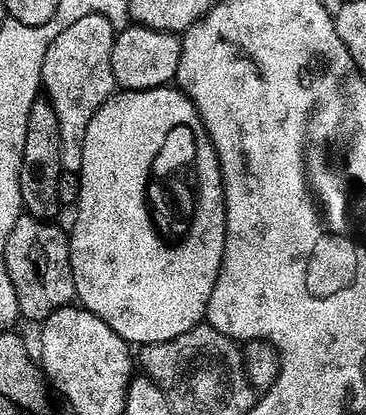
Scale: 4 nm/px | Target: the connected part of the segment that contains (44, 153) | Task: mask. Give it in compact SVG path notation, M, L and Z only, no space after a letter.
M36 98L28 110L22 163L20 198L22 199L23 209L29 215L35 216L37 220L53 221L58 208L60 209L58 184L64 169L60 162L60 128L56 122L56 114L52 110L50 101L45 98Z

